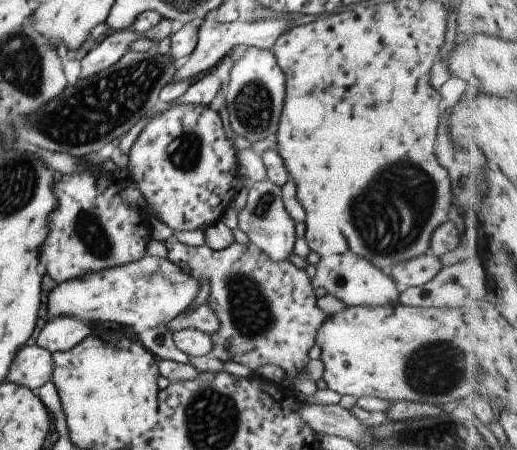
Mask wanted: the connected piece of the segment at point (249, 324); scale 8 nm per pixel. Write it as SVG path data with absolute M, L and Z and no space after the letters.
M172 236L163 241L170 263L181 268L198 283L206 281L208 297L205 305L216 315L218 329L209 334L210 355L221 362L236 362L252 373L262 365L282 369L283 377L291 379L294 392L312 395L315 381L305 373L308 349L315 343L315 333L327 317L316 306L319 292L314 292L306 273L288 260L275 262L250 242L230 243L226 249L212 251L206 244L200 247L184 245Z

